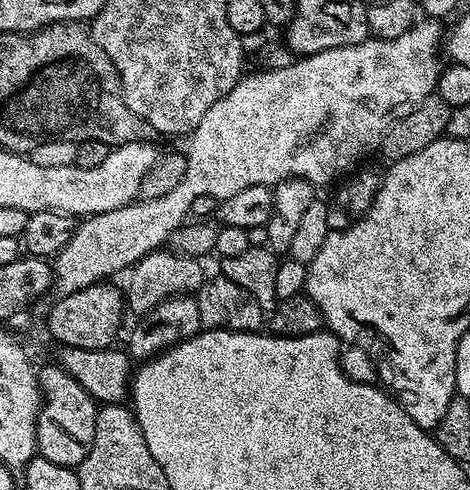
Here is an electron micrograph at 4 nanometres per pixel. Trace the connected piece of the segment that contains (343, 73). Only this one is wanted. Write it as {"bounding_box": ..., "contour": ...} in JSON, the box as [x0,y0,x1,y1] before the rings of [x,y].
{"bounding_box":[53,18,444,294],"contour":[[[422,18],[412,26],[412,30],[408,30],[408,34],[400,34],[400,38],[368,38],[356,46],[320,50],[320,54],[295,59],[294,64],[284,66],[284,70],[254,70],[251,76],[250,73],[243,75],[236,86],[224,94],[224,98],[212,102],[208,114],[204,114],[189,133],[184,149],[186,173],[180,186],[168,190],[168,194],[160,198],[139,198],[116,210],[85,217],[75,227],[68,246],[53,257],[53,287],[59,288],[57,291],[62,294],[84,290],[103,283],[107,278],[114,278],[110,276],[117,272],[122,274],[133,268],[149,252],[159,251],[171,234],[187,223],[192,202],[196,202],[198,196],[211,196],[221,202],[236,194],[236,190],[248,190],[248,186],[275,186],[292,179],[321,186],[349,173],[361,156],[381,145],[387,128],[404,118],[404,114],[411,112],[437,89],[438,75],[443,70],[443,65],[438,64],[438,52],[440,56],[440,45],[444,40],[442,25],[441,19]]]}

